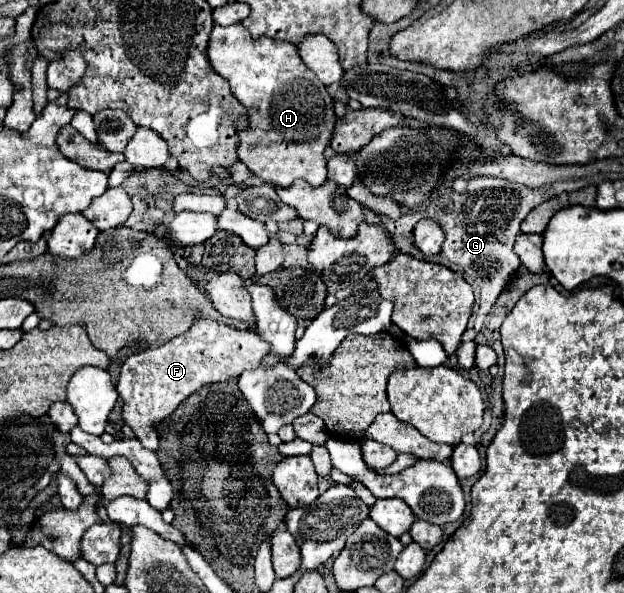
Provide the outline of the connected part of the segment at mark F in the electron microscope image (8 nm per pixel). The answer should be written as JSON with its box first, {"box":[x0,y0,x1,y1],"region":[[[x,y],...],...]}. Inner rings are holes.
{"box":[117,318,269,450],"region":[[[195,318],[195,324],[185,334],[159,348],[141,348],[123,362],[117,382],[117,392],[125,402],[123,420],[133,428],[147,450],[157,450],[159,436],[153,424],[173,414],[175,408],[201,386],[225,382],[241,376],[245,370],[257,368],[269,350],[257,332],[237,330],[209,318]]]}

